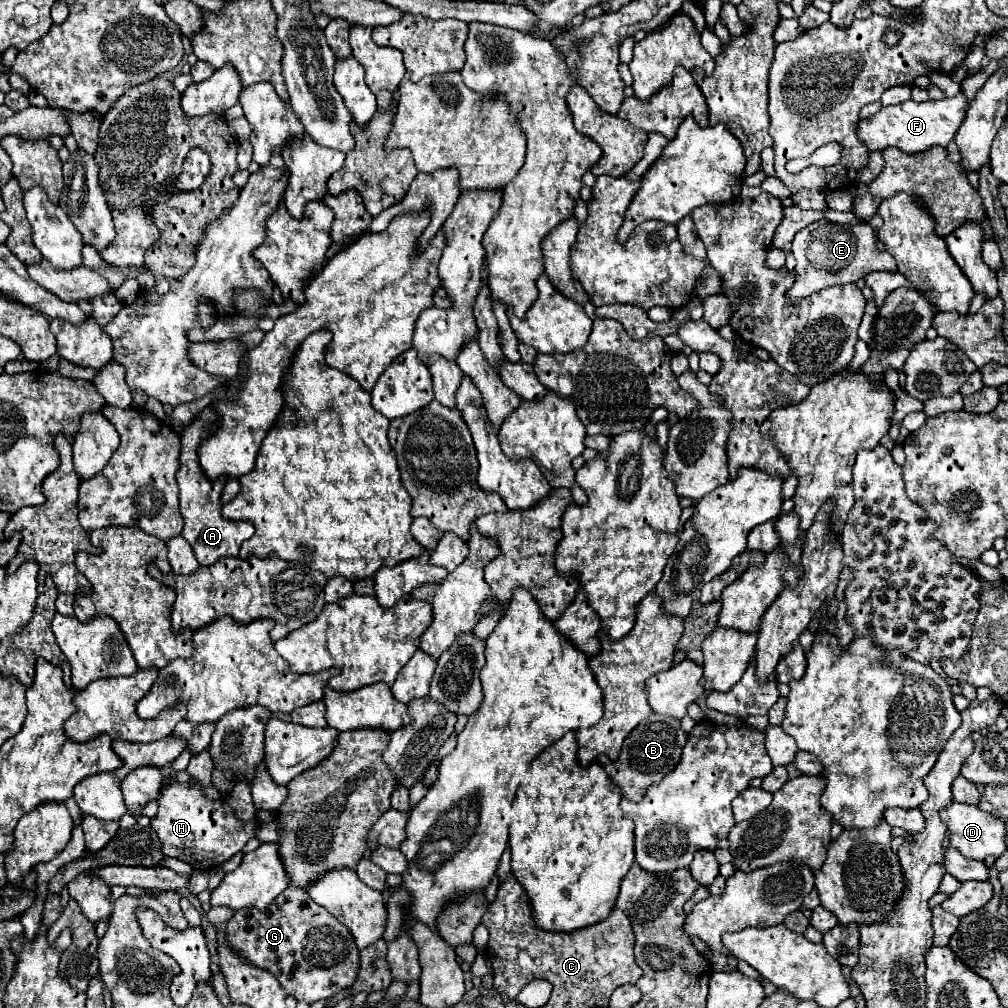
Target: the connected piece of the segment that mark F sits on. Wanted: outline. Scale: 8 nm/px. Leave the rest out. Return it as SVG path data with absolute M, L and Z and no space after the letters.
M960 90L952 98L930 100L930 102L902 102L898 106L886 106L870 120L860 122L860 140L868 146L868 150L884 150L888 146L900 148L904 154L920 154L934 146L946 148L954 138L956 128L964 122L966 116L966 94Z

